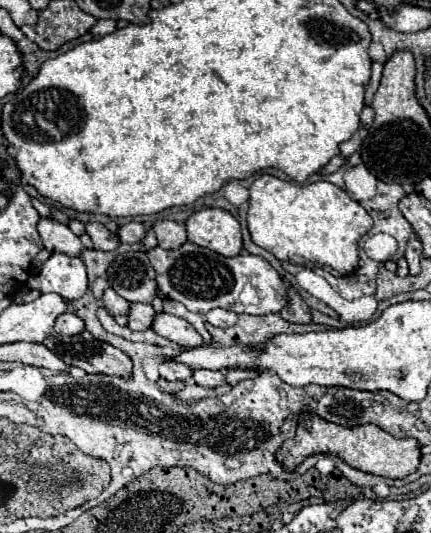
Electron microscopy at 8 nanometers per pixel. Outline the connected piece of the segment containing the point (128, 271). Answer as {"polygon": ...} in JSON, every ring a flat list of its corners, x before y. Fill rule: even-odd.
{"polygon":[[145,252,117,254,107,268,107,276,109,286,127,302,151,304,157,294,155,270]]}

